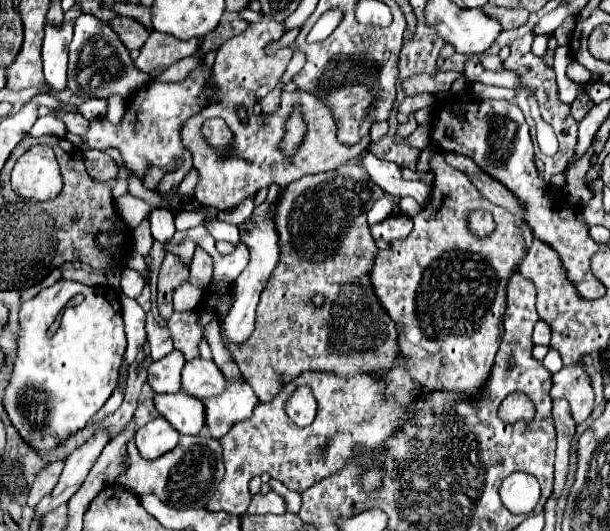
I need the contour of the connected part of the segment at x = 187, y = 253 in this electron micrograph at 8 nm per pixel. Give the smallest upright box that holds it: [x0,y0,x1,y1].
[165,238,195,266]

